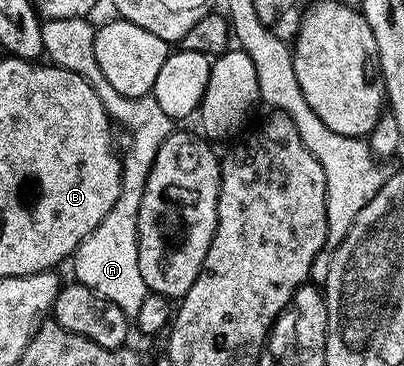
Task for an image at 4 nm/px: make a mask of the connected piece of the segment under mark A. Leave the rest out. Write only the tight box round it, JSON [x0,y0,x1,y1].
[42,17,176,317]

